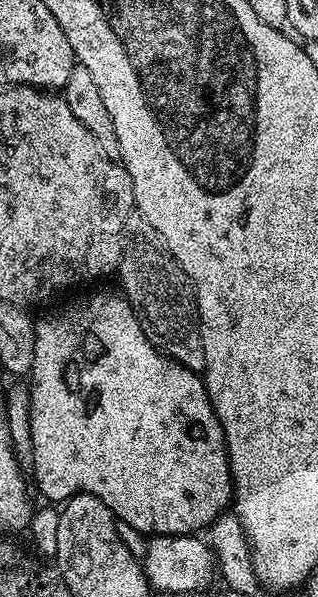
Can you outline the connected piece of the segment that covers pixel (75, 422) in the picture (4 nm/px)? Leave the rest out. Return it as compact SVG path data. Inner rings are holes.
M121 293L115 294L94 294L91 298L86 298L83 302L78 302L75 306L70 306L67 310L62 310L59 314L50 314L47 318L38 318L34 323L34 359L32 360L32 368L28 375L28 385L30 388L30 402L31 402L31 430L32 430L32 448L35 450L35 464L32 471L34 482L38 485L38 490L50 502L61 504L74 497L76 494L97 494L103 504L113 512L115 519L123 527L131 526L134 530L139 530L145 536L156 534L187 534L193 535L195 532L202 532L213 525L221 514L228 510L234 497L234 483L230 481L230 457L226 451L226 437L222 431L220 420L216 416L216 412L210 403L210 397L206 391L206 383L201 373L184 368L179 362L173 362L172 359L167 358L166 355L160 353L155 346L150 343L148 336L144 336L144 332L140 328L140 324L136 320L136 316L130 307L130 301L127 300Z

